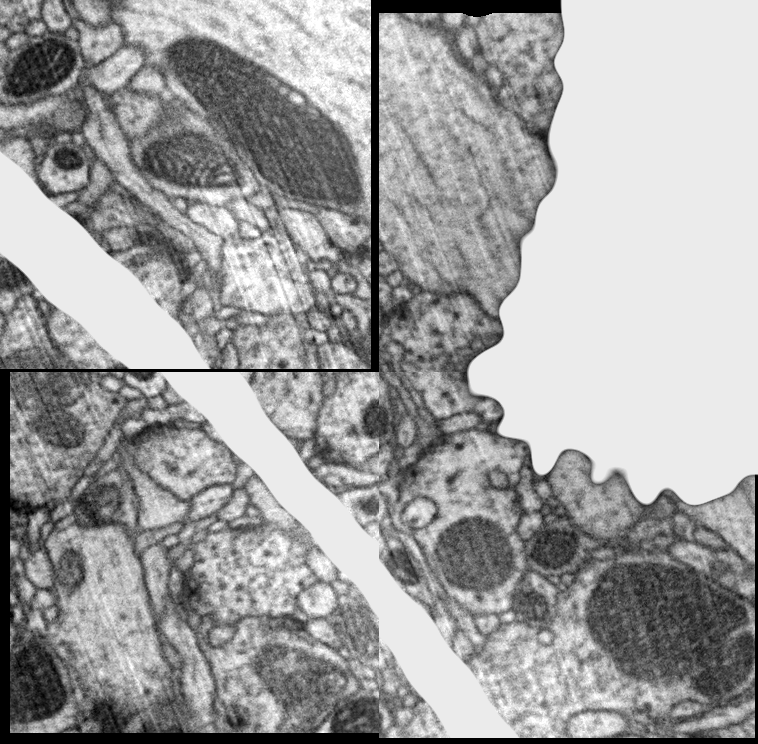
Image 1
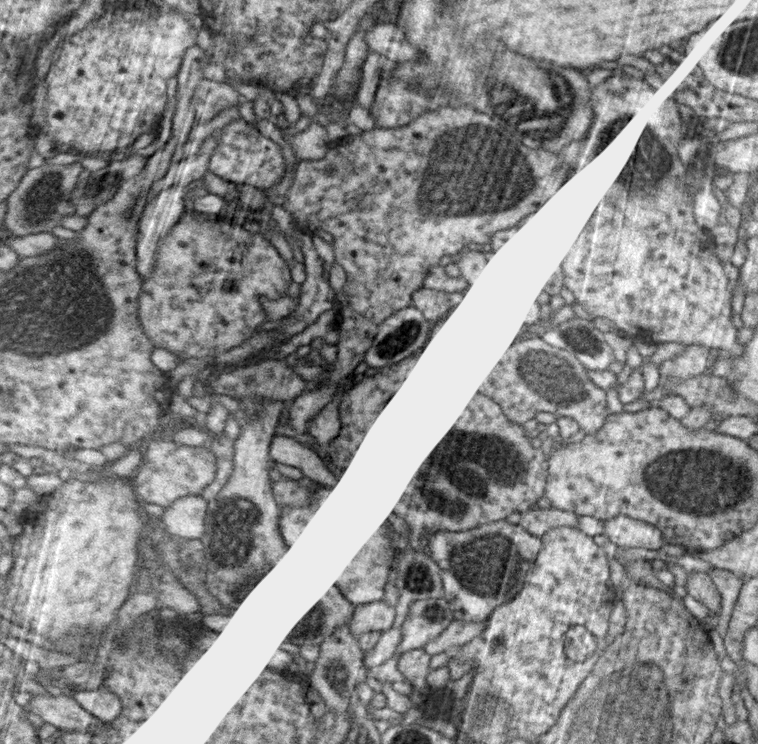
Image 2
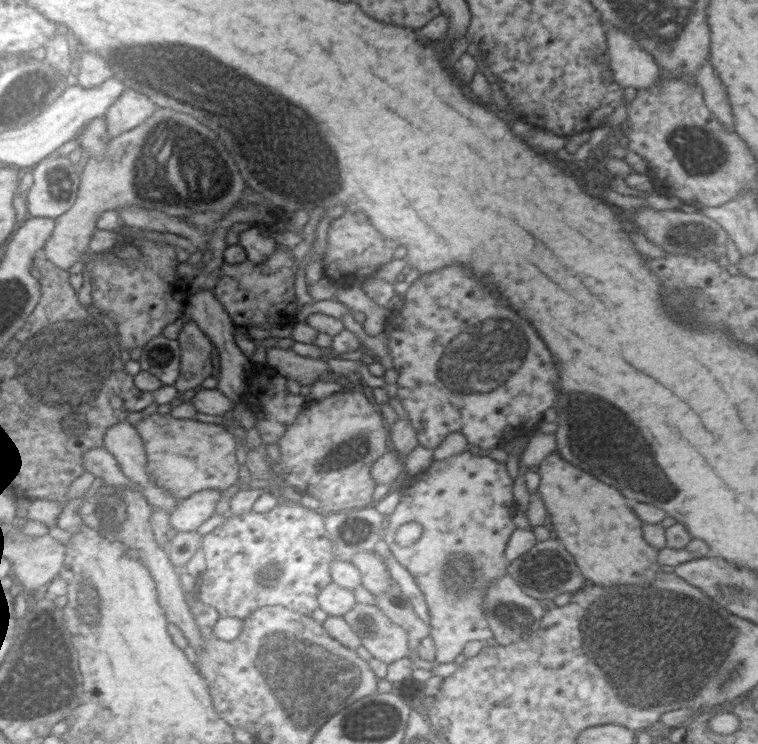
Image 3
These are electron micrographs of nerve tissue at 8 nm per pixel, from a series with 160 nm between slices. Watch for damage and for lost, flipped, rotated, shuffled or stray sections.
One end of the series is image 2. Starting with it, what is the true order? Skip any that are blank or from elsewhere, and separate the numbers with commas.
2, 3, 1

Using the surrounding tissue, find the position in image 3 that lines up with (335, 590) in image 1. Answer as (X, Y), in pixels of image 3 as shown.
(341, 588)

